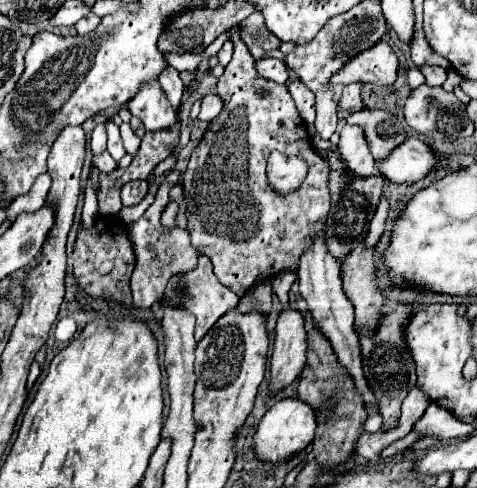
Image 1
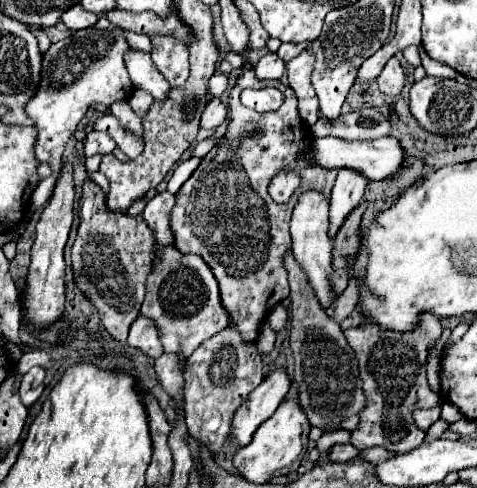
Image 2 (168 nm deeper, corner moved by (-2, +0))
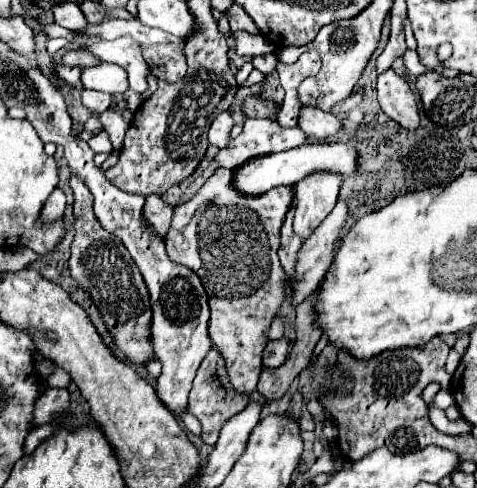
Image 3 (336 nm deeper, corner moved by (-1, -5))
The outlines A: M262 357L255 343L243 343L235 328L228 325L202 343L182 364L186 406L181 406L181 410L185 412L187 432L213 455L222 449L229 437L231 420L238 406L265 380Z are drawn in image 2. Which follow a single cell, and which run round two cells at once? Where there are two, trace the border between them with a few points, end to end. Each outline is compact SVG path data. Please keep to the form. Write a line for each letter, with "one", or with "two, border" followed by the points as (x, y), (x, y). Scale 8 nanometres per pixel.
A: one

